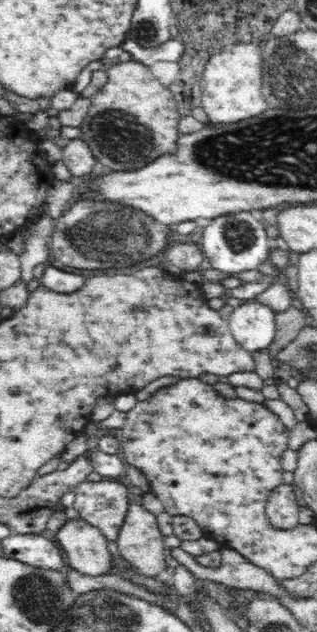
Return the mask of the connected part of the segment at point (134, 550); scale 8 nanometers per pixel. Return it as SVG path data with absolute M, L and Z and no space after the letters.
M129 503L127 517L116 539L118 554L123 557L124 561L130 563L135 571L142 573L145 577L156 577L166 568L167 551L163 546L163 538L157 526L156 516L142 505Z

